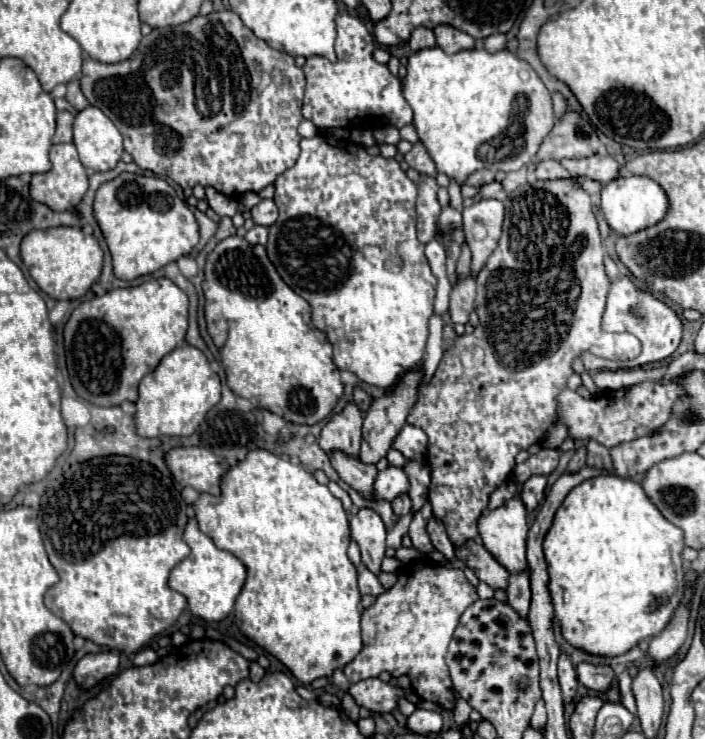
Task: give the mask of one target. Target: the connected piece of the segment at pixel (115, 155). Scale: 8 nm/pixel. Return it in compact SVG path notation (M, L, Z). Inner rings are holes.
M88 106L76 114L74 144L78 148L80 162L98 172L112 170L124 154L122 134L96 106Z

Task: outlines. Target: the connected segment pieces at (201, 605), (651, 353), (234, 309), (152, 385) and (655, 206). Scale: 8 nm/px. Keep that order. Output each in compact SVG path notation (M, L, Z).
M196 518L188 520L188 526L184 530L184 542L190 546L190 556L170 572L168 586L188 598L188 606L194 616L206 622L218 622L230 614L234 600L240 594L246 580L246 566L234 554L216 548L210 536L200 532Z
M622 276L618 280L614 280L610 284L610 292L608 292L608 302L606 302L606 312L602 318L602 330L604 332L628 332L638 336L638 340L642 342L642 354L634 360L606 360L600 356L592 356L588 352L582 352L580 360L584 362L586 370L596 372L596 370L618 370L618 368L638 368L650 362L660 362L668 356L672 356L682 340L682 320L676 316L676 312L666 306L664 302L660 302L656 296L652 296L650 292L640 292L640 288L632 282L632 278Z
M234 234L222 240L206 260L204 270L204 296L206 296L206 324L210 336L226 336L220 350L222 362L228 370L228 386L236 396L252 402L254 408L270 410L294 424L318 424L330 416L336 402L344 394L340 370L332 360L332 344L326 332L316 328L310 320L310 304L302 300L276 272L266 256L264 246L248 244L242 236Z
M184 346L172 350L168 356L162 358L158 368L150 374L146 374L140 382L140 396L136 400L136 432L144 438L156 438L156 436L190 436L200 422L204 420L206 412L214 408L220 402L220 378L210 368L208 358L202 354L202 350L194 346Z
M620 176L602 188L600 208L606 222L618 236L630 236L634 232L640 232L642 228L658 224L670 210L670 200L666 192L662 192L662 186L648 176Z

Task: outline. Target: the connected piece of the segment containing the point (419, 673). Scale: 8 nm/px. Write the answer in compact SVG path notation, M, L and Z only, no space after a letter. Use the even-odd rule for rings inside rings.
M424 560L402 566L398 582L380 594L368 610L362 610L364 646L344 668L346 678L354 684L374 678L382 670L392 676L406 674L418 696L440 704L444 710L454 710L452 680L444 658L462 612L474 604L474 600L478 600L476 588L460 568L444 568Z

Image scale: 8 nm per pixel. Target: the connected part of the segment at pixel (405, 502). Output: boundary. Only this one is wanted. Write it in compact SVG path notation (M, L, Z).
M404 494L404 496L398 496L398 498L392 502L392 508L394 508L394 514L396 514L396 516L406 516L406 514L410 514L410 510L412 510L412 502L410 502L410 498Z

